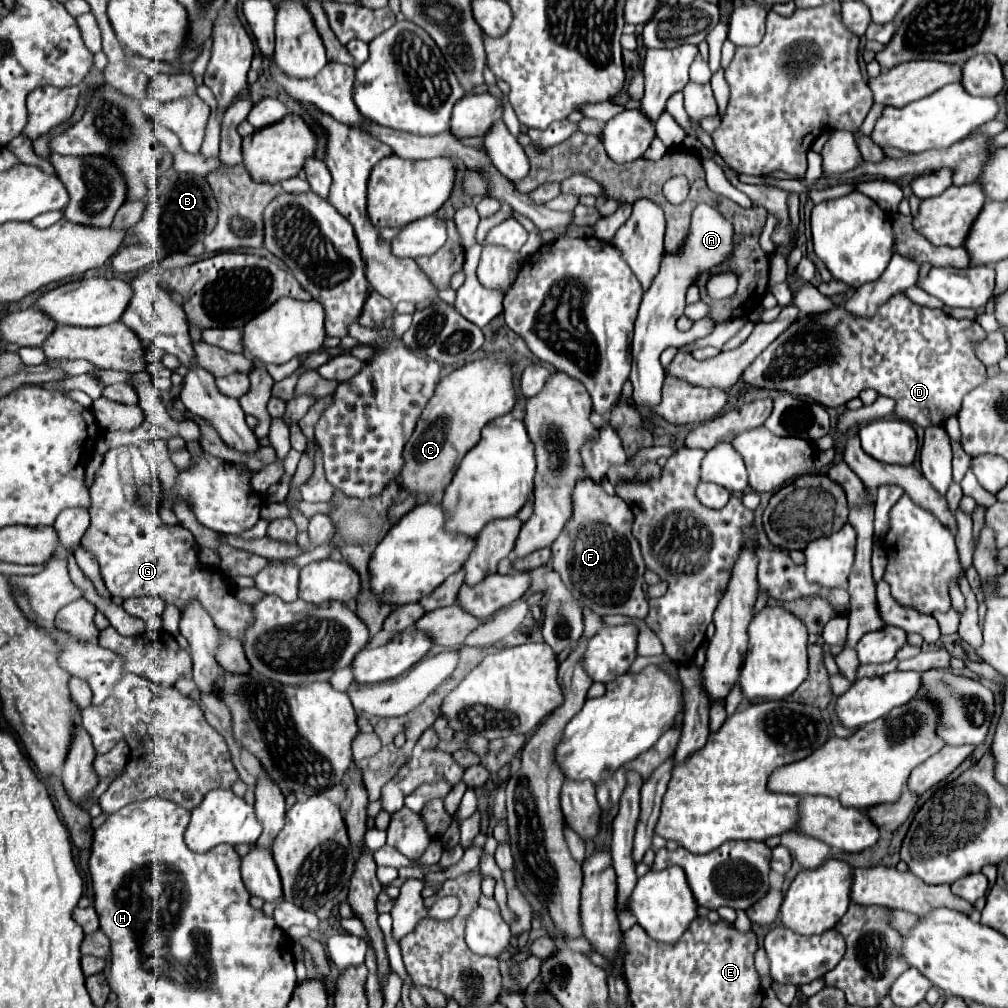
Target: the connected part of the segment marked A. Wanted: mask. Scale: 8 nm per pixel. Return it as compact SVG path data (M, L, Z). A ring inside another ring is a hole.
M700 204L696 206L696 210L692 212L692 226L690 226L690 234L684 242L684 248L680 250L680 256L676 254L666 254L662 264L660 264L660 272L656 274L656 278L652 280L650 290L644 294L642 304L640 304L640 312L634 324L634 338L632 338L632 372L630 372L630 382L634 384L634 402L638 406L638 412L642 416L642 428L646 432L652 432L650 426L654 426L654 412L652 408L660 404L662 398L662 384L664 384L664 368L660 364L660 354L668 348L680 348L688 342L694 342L706 334L710 334L714 330L714 322L712 320L698 320L694 322L694 326L688 332L680 332L676 328L676 320L678 316L682 316L684 312L684 296L688 286L692 284L694 276L700 274L702 270L714 268L718 266L724 258L728 258L732 252L732 226L730 222L726 222L722 218L722 214L718 214L714 208L710 208L708 204Z

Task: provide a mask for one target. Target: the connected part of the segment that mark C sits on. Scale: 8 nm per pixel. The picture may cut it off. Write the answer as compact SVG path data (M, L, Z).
M490 352L480 360L460 366L442 378L432 400L422 410L416 430L404 446L402 480L408 492L432 494L444 490L460 460L480 440L480 430L494 418L508 414L516 404L514 364L506 352Z

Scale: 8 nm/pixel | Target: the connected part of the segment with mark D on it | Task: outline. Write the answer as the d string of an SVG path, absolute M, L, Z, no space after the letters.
M894 294L892 298L888 298L888 302L884 302L876 314L872 318L860 318L860 316L854 316L854 314L848 314L838 302L834 304L834 310L828 310L826 314L800 314L796 322L792 322L742 374L744 382L752 384L752 386L758 386L758 388L772 388L772 390L786 390L790 394L806 394L806 396L812 396L814 400L820 400L820 404L824 404L826 408L840 408L844 406L848 400L856 398L862 390L866 388L874 388L878 394L882 396L888 396L892 400L896 400L896 416L906 420L906 422L916 422L918 426L930 426L930 424L944 424L950 416L958 414L960 410L960 404L962 404L962 398L974 390L976 386L980 386L984 380L986 380L986 366L976 358L974 350L972 350L972 342L976 342L976 328L982 328L976 320L968 320L968 318L962 318L962 320L956 320L956 318L950 318L946 316L942 310L930 310L930 308L922 308L914 302L910 302L904 294Z

